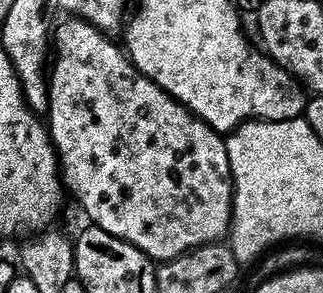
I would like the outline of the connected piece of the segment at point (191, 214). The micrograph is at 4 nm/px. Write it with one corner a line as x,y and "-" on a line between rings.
72,17
62,18
51,32
53,60
47,71
47,112
49,111
47,126
49,140
53,143
53,150
57,152
59,170
68,194
72,198
73,195
77,198
78,205
85,210
88,222
92,226
135,245
135,249
139,249
154,261
174,259
184,251
188,251
190,247
224,240
233,221
233,178
222,132
211,129
211,125
192,115
182,103
175,101
166,91
159,89
159,85
155,85
146,75
139,73
124,50
118,44
116,47
109,39
112,38
95,25

